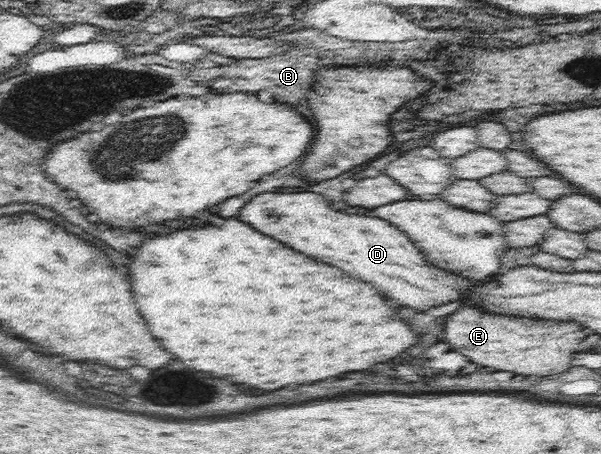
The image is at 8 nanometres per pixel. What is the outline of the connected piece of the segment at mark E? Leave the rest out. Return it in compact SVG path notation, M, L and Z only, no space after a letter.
M477 307L455 311L445 327L445 341L453 351L467 355L473 363L495 367L499 371L517 371L521 380L529 375L538 377L567 371L572 365L572 353L585 339L585 327L577 321L547 321L513 315L493 315Z

